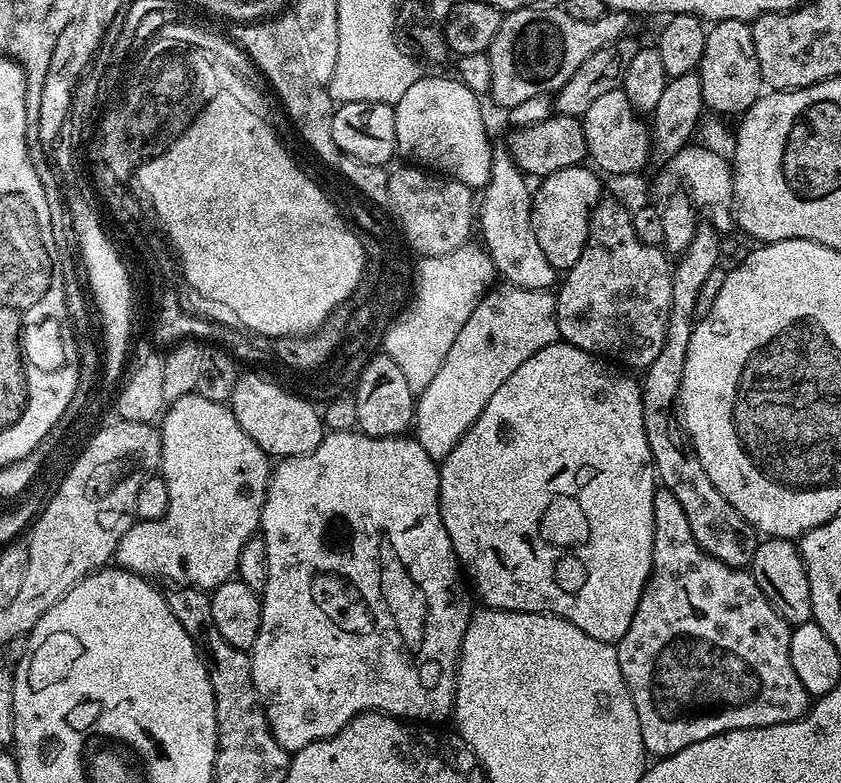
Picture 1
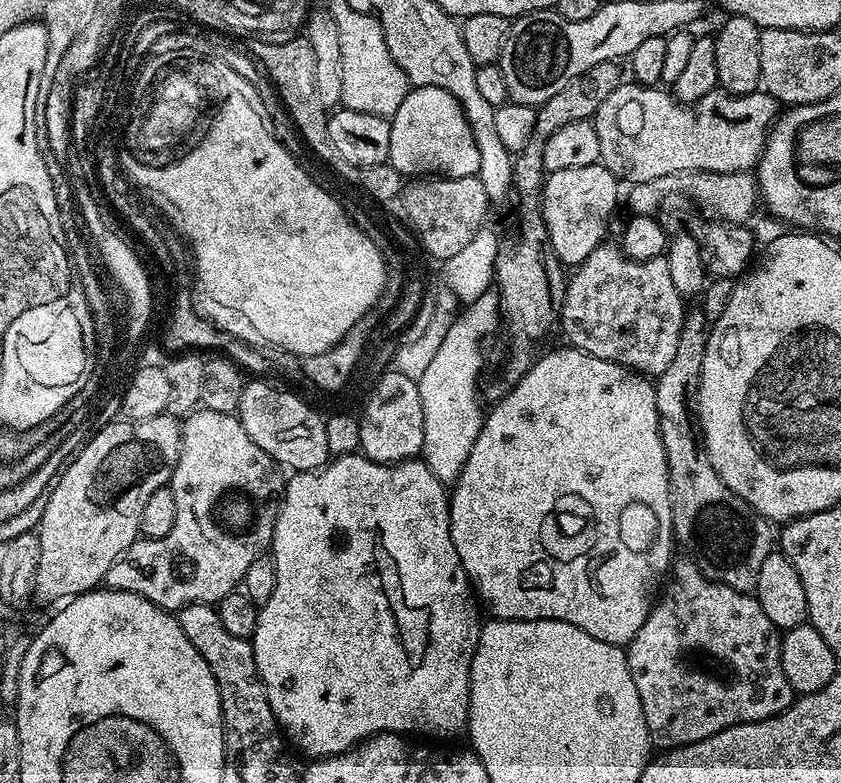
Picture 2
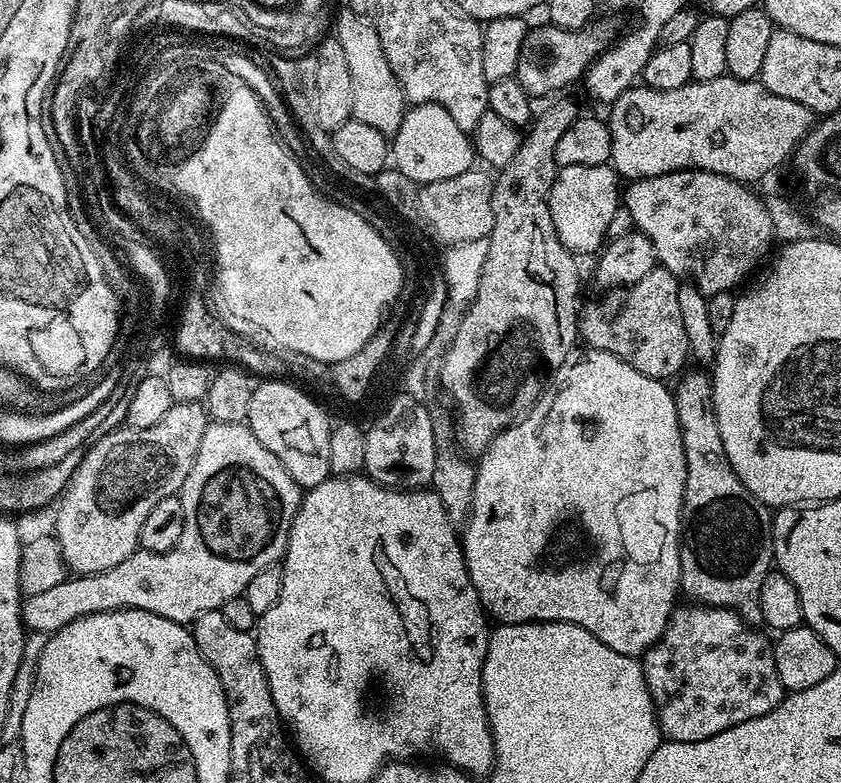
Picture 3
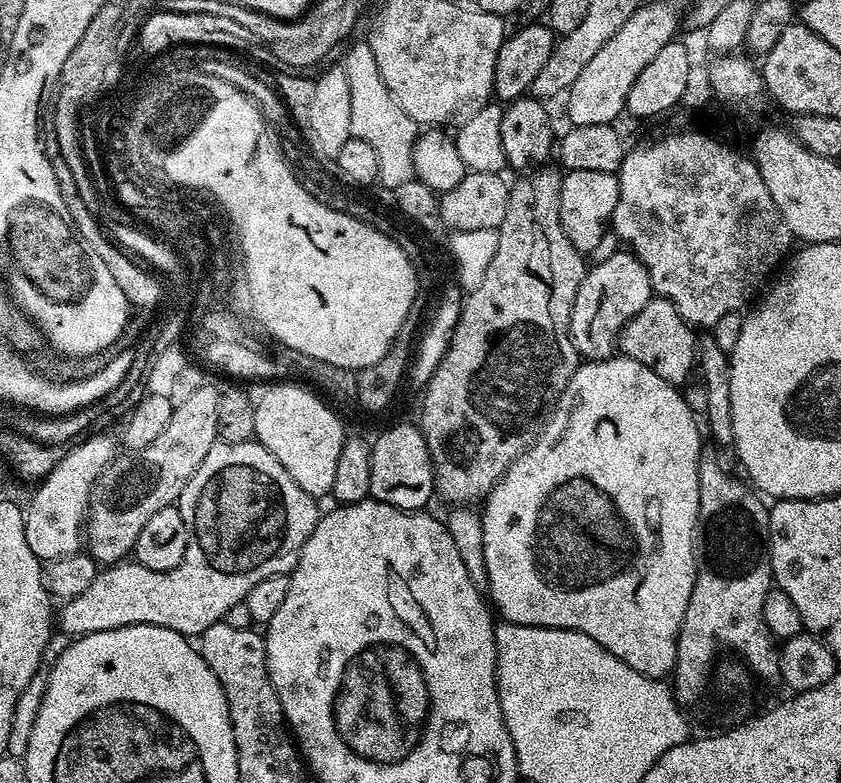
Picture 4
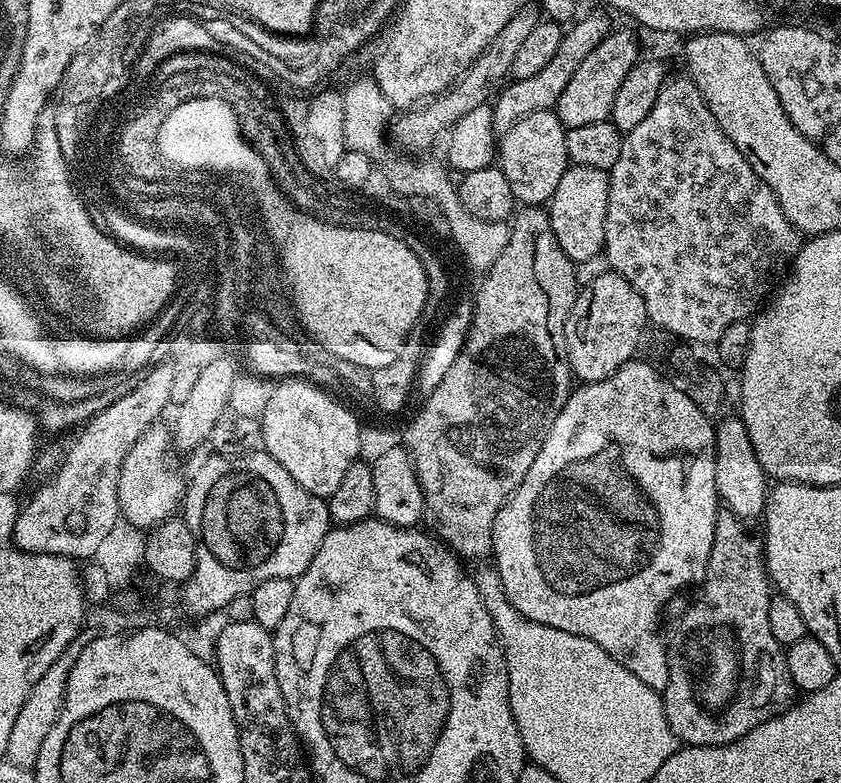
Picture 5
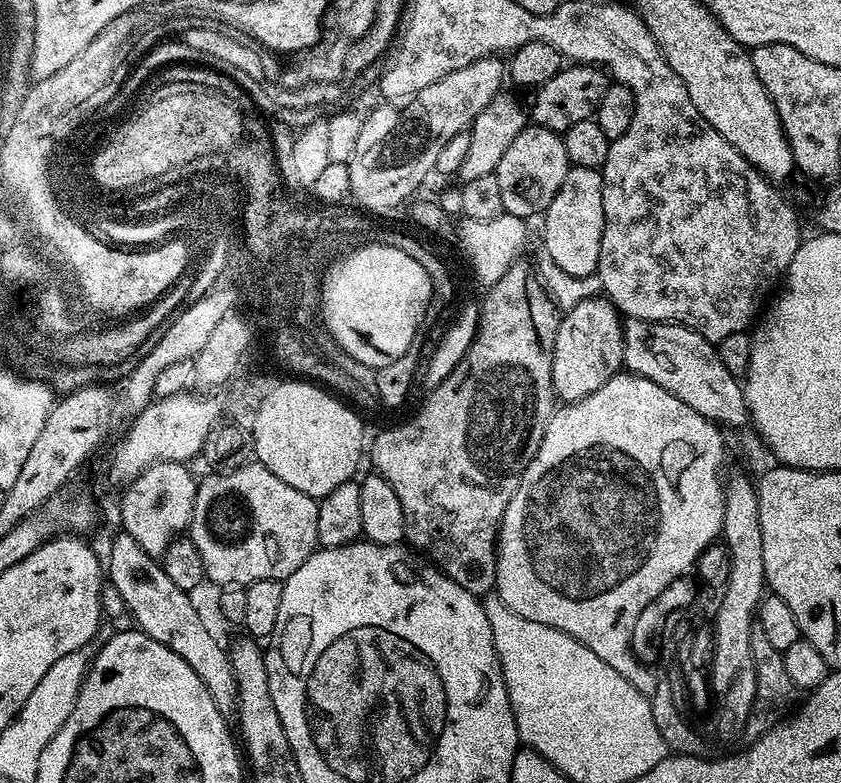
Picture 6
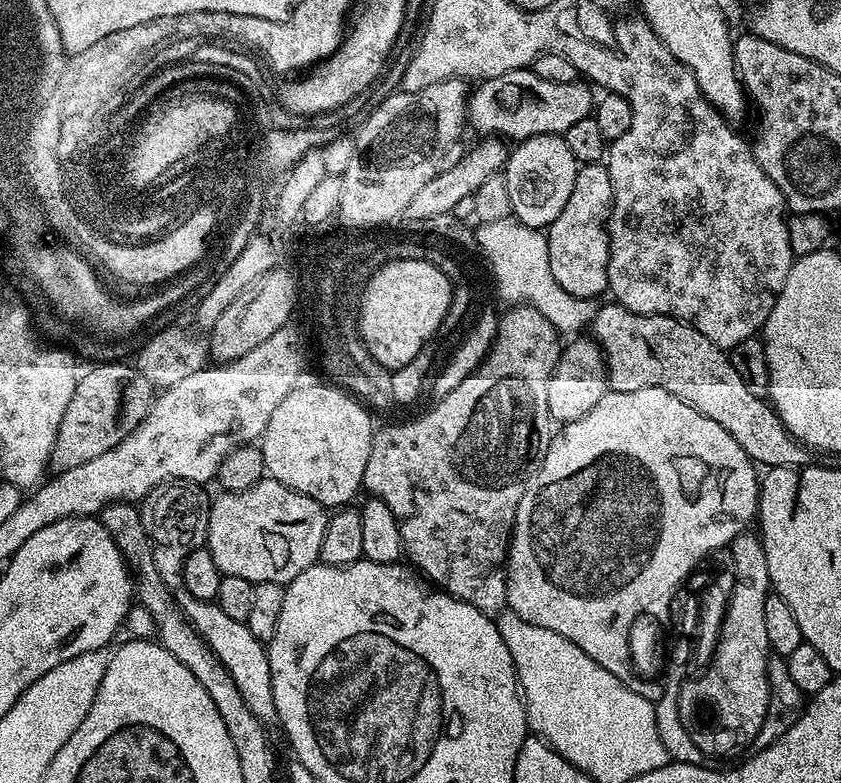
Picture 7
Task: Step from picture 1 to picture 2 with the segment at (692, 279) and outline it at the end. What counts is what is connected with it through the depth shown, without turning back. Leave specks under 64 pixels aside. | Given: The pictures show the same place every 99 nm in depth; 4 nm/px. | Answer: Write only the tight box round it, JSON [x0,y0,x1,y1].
[654,306,774,593]

